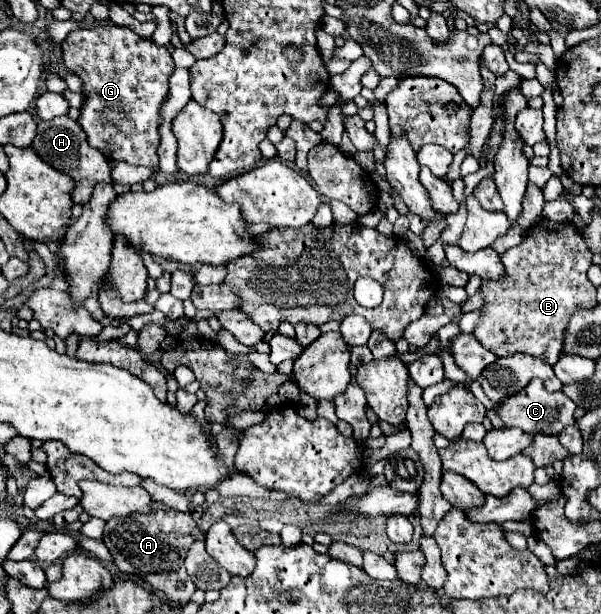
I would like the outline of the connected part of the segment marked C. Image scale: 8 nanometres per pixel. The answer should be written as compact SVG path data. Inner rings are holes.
M532 379L526 389L522 389L518 395L502 401L496 407L496 413L502 417L506 427L518 427L524 433L536 435L536 433L546 433L546 435L560 435L564 427L574 425L574 411L576 411L576 403L566 397L562 391L554 391L550 393L542 379Z

